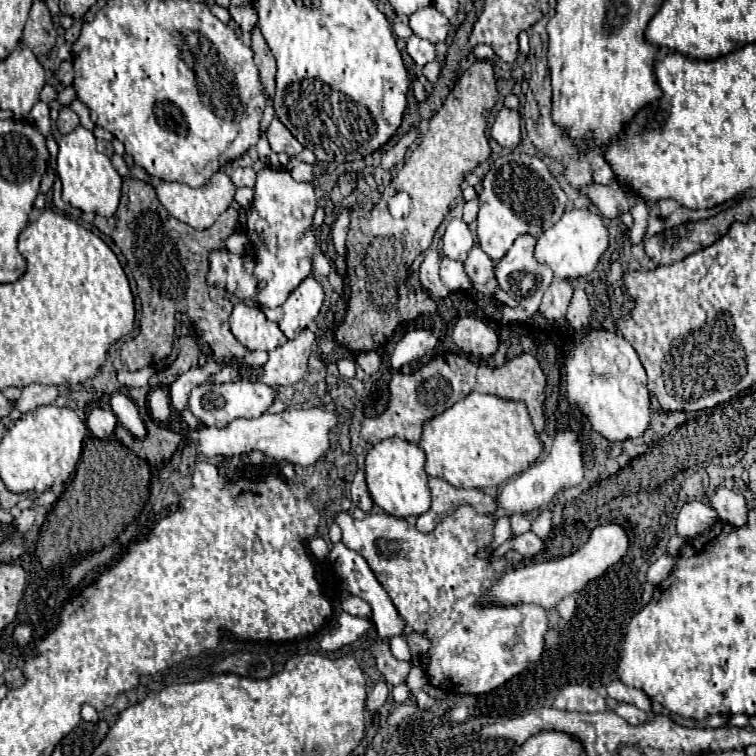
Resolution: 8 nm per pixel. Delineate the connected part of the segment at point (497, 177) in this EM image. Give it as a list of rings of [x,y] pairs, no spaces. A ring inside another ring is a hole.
[[[511,151],[493,161],[491,169],[483,177],[479,193],[479,215],[477,215],[477,243],[495,261],[499,261],[513,241],[529,233],[539,237],[545,229],[555,225],[567,205],[567,195],[547,169],[547,165],[533,155]]]

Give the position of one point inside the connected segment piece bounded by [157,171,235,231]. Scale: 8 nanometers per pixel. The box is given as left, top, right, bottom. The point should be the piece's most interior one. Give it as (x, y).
(199, 208)

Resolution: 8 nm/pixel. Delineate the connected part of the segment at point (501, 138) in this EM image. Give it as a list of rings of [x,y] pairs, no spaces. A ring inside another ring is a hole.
[[[503,107],[493,125],[491,125],[491,137],[501,145],[501,147],[509,147],[513,149],[517,143],[519,143],[519,137],[521,137],[521,115],[517,109],[509,109],[509,107]]]

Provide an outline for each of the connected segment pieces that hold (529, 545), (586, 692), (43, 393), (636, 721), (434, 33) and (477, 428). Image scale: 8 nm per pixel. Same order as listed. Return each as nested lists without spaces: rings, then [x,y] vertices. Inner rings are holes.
[[[527,531],[527,533],[523,533],[523,535],[519,535],[519,537],[513,537],[513,539],[509,539],[507,543],[500,545],[491,553],[490,559],[496,560],[511,549],[513,549],[513,551],[519,551],[519,553],[525,555],[525,557],[533,557],[533,555],[537,555],[537,553],[541,551],[541,547],[543,547],[543,541],[541,541],[535,533]]]
[[[583,685],[563,687],[555,697],[553,707],[565,709],[565,711],[583,711],[583,713],[607,711],[605,699],[593,687],[583,687]]]
[[[31,383],[23,389],[23,395],[17,401],[17,409],[25,415],[41,405],[51,405],[59,395],[59,389],[55,385],[43,385],[43,383]]]
[[[621,703],[621,705],[615,709],[615,713],[621,715],[621,717],[623,717],[627,723],[631,723],[631,725],[641,725],[641,723],[649,721],[649,715],[647,715],[645,711],[641,711],[641,709],[637,709],[635,705],[629,705],[629,703]]]
[[[433,5],[413,13],[409,17],[409,25],[415,35],[419,35],[421,39],[427,39],[431,43],[443,43],[449,33],[447,17],[441,15]]]
[[[469,393],[453,407],[427,421],[419,447],[427,455],[427,475],[439,477],[453,487],[497,487],[529,469],[543,453],[529,411],[523,401],[509,401],[487,393]]]

